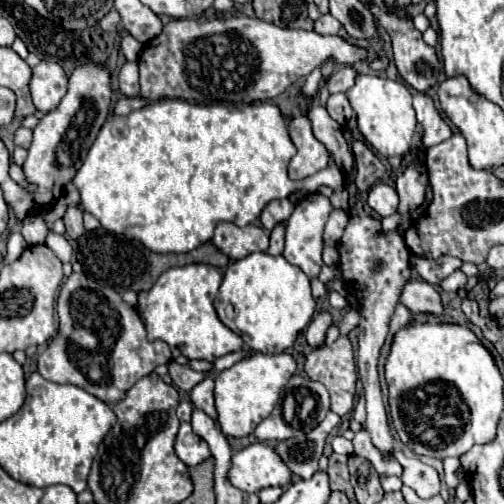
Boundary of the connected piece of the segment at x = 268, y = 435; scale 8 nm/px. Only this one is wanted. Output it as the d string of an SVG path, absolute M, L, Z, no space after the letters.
M280 403L274 407L272 415L268 415L268 417L256 427L254 437L260 439L260 441L270 441L270 443L290 439L290 423L284 419L284 411L282 411L282 405L280 405Z

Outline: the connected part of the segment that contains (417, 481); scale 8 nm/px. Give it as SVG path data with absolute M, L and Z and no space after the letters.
M396 447L396 451L392 451L396 461L402 465L402 483L412 487L422 499L430 499L432 495L440 493L440 479L434 467L424 465L418 459L408 459L404 453L400 453L400 449Z

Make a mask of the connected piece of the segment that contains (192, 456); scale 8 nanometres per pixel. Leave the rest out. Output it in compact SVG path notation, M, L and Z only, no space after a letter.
M182 423L180 425L180 431L176 435L176 443L174 443L174 449L176 449L176 455L186 463L186 465L198 465L202 463L204 459L210 457L210 447L208 443L196 435L190 427L190 423Z

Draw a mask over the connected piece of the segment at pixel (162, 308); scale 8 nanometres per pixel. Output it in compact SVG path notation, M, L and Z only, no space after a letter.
M194 263L184 267L172 267L160 275L152 289L138 293L138 313L146 325L150 341L166 341L170 347L178 347L188 359L214 361L226 353L244 347L240 335L224 327L214 309L214 297L222 283L222 273L206 263Z

